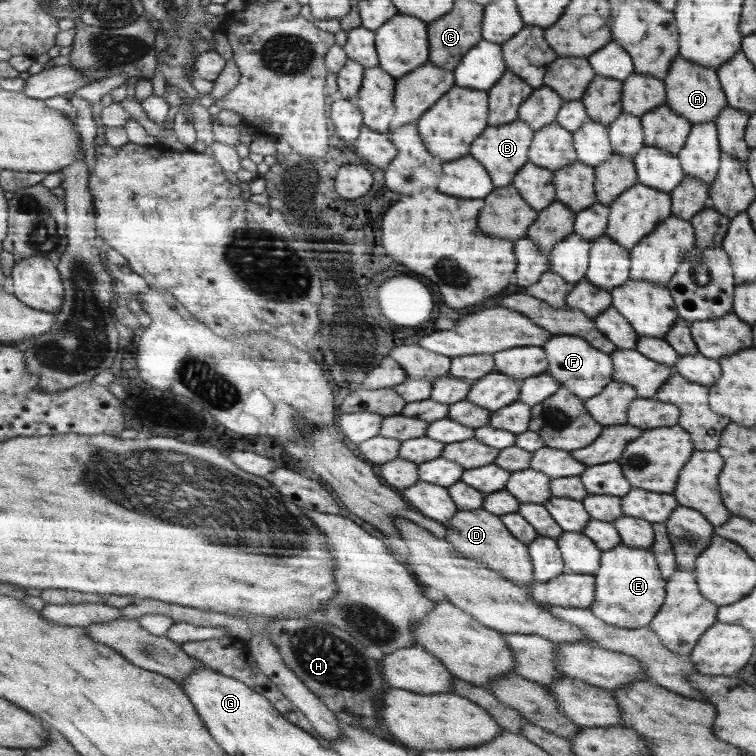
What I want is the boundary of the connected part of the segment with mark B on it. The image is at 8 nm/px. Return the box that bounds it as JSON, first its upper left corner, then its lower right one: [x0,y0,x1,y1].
[470,120,536,188]

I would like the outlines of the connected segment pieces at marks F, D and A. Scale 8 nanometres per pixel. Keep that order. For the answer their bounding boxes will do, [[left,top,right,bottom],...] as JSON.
[[542,335,614,400],[445,510,534,586],[663,55,729,125]]

